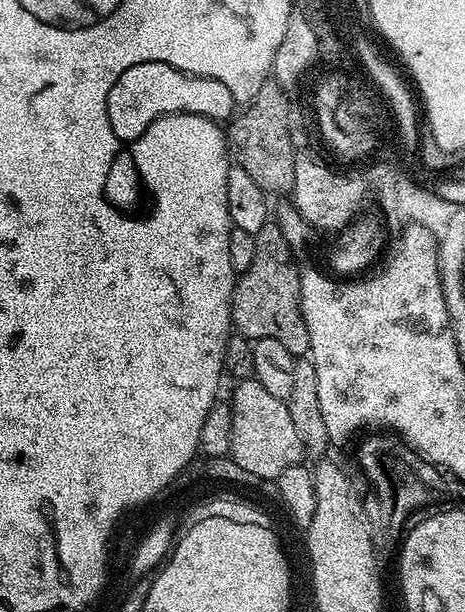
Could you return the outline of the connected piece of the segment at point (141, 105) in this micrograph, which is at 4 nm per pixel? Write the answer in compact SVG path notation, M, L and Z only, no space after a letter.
M140 62L136 66L128 66L128 70L124 70L108 90L108 122L118 141L132 142L140 138L152 122L165 116L175 116L177 112L196 114L215 122L225 121L231 115L230 104L232 97L222 80L191 76L189 72L182 72L164 62Z

